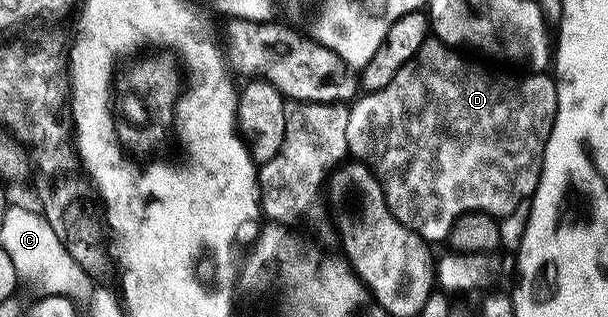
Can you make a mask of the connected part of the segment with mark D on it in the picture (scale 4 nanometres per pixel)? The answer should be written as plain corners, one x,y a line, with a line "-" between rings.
429,38
417,53
401,70
397,70
393,82
389,86
381,86
381,90
360,95
350,105
349,127
347,143
348,153
356,161
366,162
383,183
383,193
392,214
405,226
409,226
419,236
428,242
434,240
446,241
451,234
455,219
467,212
487,212
490,216
502,218
508,216
521,203
530,201
535,194
535,187
539,184
543,169
543,155
545,146
549,142
549,134
553,130
553,122
557,114
557,86
554,79
547,74
519,74
523,76
498,76
471,60
462,56
462,51
452,45
443,43
438,38

